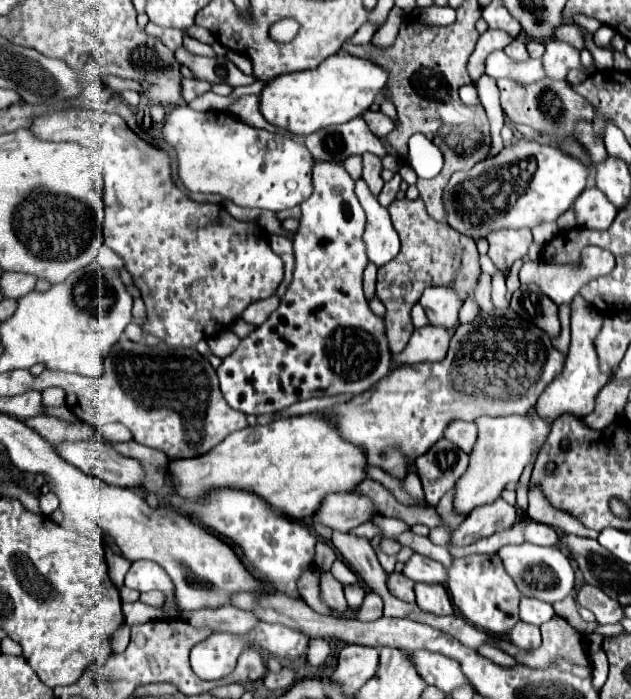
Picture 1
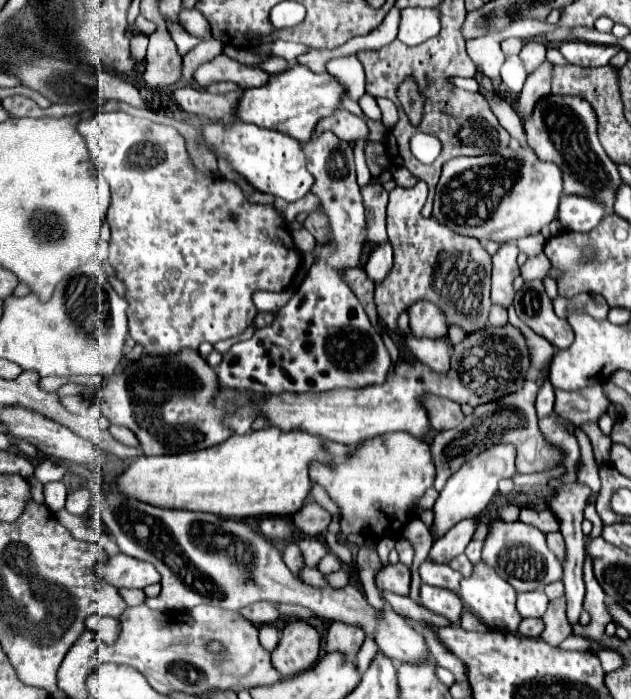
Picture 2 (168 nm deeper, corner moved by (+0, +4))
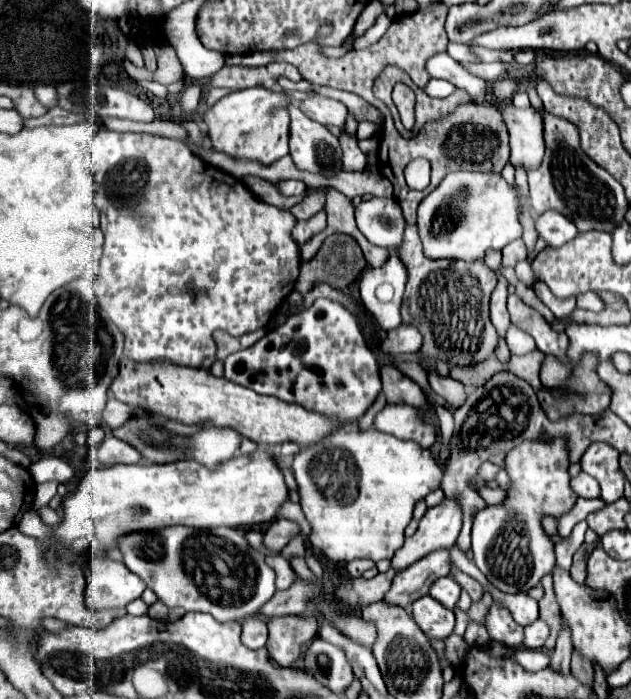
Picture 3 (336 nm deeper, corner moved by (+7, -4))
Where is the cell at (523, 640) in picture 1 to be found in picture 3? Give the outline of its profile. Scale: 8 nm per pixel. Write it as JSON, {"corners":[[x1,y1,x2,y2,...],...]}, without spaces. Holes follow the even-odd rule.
{"corners":[[537,619,533,625,525,627,525,647,527,649,541,649,549,637,549,625]]}

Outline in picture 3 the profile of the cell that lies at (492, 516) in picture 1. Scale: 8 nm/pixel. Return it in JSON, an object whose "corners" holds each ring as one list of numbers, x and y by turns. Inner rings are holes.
{"corners":[[441,549,419,559,417,563,395,575,393,585,383,601,387,605,409,607,413,601,429,593,433,581,437,581,439,577,447,577,451,571,449,567,451,567,449,549]]}

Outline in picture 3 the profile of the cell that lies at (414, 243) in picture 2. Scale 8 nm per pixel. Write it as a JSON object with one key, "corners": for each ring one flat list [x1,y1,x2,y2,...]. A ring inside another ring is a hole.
{"corners":[[415,225,405,227,403,245,399,249,409,269,409,281,403,297,401,317,407,325,417,325,423,335,421,357,441,359,459,365,485,361,497,347,499,335,489,321,489,297,497,285,497,275,483,261,465,263,455,259,427,259],[455,333,455,343,453,343]]}

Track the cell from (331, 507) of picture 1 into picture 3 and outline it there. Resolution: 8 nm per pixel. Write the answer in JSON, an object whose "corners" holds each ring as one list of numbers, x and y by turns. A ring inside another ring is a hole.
{"corners":[[277,519,271,523,271,527,267,529,267,533,263,535,263,545,269,549,269,551,275,551,279,553,291,537,299,535,299,527,297,523,289,521,289,519]]}

